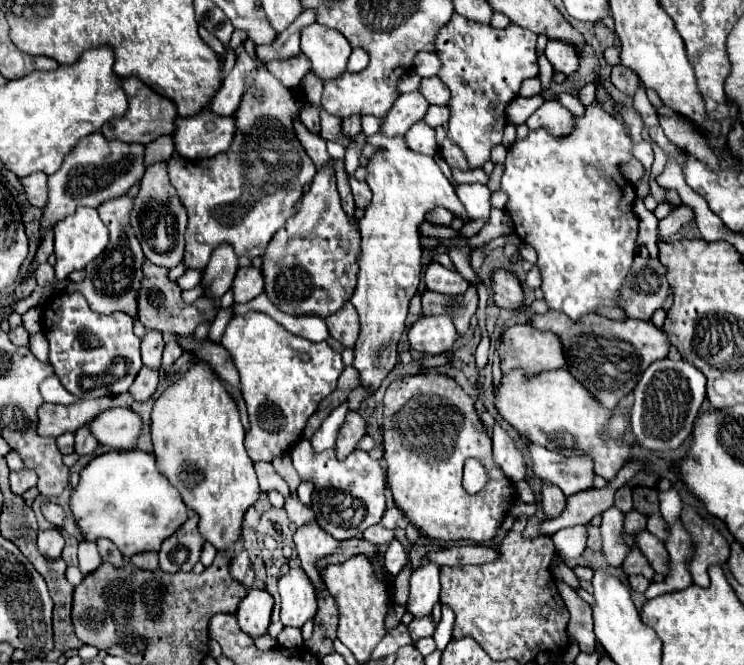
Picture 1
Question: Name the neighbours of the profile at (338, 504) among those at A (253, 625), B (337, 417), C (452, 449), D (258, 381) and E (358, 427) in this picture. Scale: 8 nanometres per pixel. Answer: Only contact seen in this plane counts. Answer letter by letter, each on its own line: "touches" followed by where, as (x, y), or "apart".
A: apart
B: touches (317, 450)
C: touches (385, 475)
D: touches (294, 445)
E: touches (344, 457)

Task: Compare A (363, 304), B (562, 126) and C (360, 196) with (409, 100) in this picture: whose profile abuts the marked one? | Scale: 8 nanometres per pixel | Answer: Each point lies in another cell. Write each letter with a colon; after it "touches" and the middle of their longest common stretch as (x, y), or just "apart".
A: touches (391, 135)
B: apart
C: apart

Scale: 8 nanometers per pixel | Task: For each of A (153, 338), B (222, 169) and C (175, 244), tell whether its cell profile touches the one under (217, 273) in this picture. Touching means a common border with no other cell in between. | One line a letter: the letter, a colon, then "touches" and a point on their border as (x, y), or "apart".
A: apart
B: touches (219, 245)
C: apart

